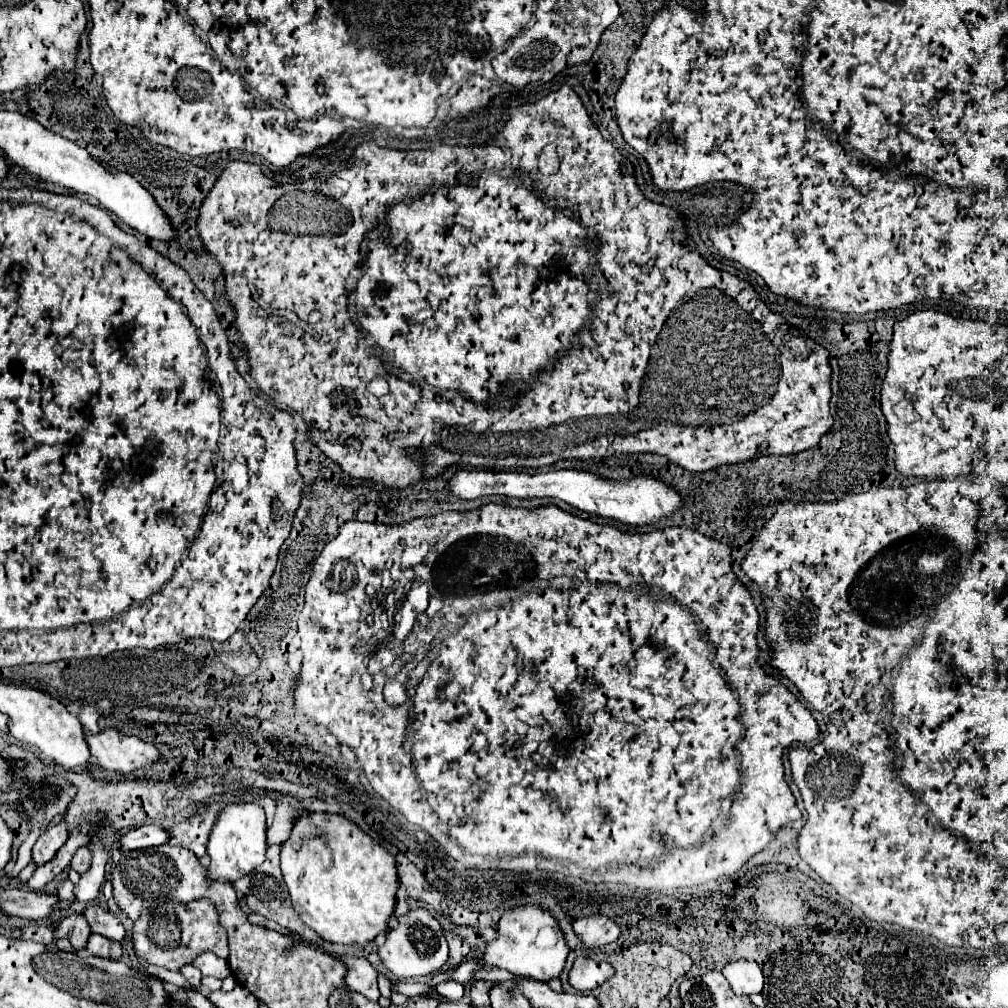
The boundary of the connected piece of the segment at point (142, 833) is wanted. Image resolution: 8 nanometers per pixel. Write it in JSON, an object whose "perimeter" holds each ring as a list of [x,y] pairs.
{"perimeter":[[[146,824],[142,828],[130,830],[122,840],[122,848],[128,850],[140,850],[140,848],[152,848],[152,846],[160,846],[166,844],[170,840],[170,832],[158,824]]]}

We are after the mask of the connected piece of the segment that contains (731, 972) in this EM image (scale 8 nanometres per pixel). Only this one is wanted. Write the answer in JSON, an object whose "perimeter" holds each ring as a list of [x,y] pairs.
{"perimeter":[[[736,960],[730,962],[722,968],[724,978],[730,982],[734,994],[758,994],[762,992],[764,986],[764,976],[762,970],[756,962],[752,960]]]}

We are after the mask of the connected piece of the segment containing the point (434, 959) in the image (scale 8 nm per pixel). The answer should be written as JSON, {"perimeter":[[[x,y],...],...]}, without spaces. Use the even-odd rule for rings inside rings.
{"perimeter":[[[412,908],[402,918],[398,918],[398,926],[390,928],[386,934],[384,946],[378,950],[384,966],[396,974],[398,978],[418,978],[438,972],[448,960],[448,942],[444,938],[444,930],[438,920],[426,908]],[[410,936],[422,936],[422,954],[416,950],[414,940]]]}

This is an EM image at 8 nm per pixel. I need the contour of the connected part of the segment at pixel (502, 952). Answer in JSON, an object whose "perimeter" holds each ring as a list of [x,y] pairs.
{"perimeter":[[[518,906],[502,912],[496,928],[496,940],[486,944],[484,962],[516,976],[520,974],[546,982],[562,972],[568,952],[570,948],[566,944],[564,932],[550,910],[542,906]]]}

